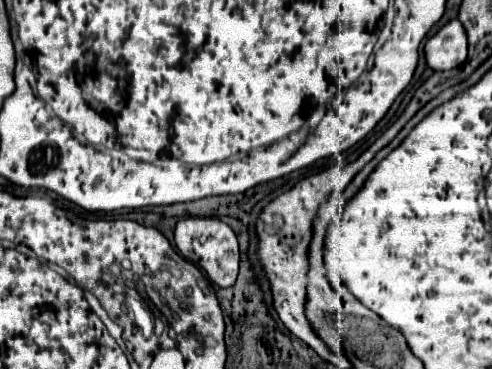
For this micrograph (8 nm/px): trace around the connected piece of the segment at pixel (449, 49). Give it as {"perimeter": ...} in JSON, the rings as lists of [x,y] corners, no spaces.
{"perimeter":[[[450,20],[426,40],[424,56],[432,70],[452,70],[466,60],[468,38],[460,20]]]}

